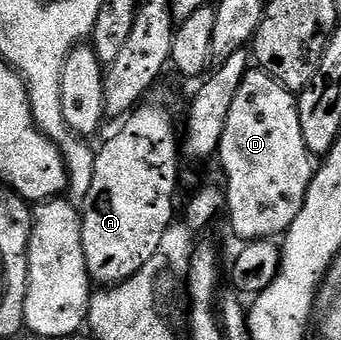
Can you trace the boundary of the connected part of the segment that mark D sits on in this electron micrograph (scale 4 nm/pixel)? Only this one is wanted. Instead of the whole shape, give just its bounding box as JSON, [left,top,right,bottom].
[219,69,315,241]

